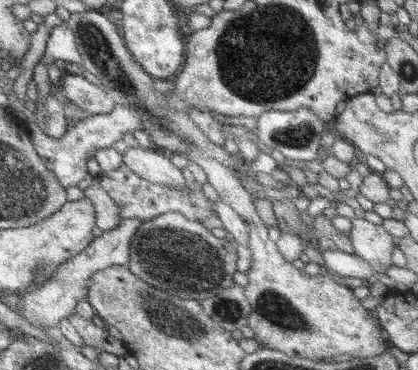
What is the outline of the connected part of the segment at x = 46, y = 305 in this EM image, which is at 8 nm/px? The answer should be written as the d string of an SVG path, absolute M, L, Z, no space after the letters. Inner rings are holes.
M136 218L123 219L122 224L116 230L96 237L86 250L60 265L60 268L56 269L56 276L50 278L36 290L24 293L21 296L21 303L17 306L17 312L20 312L20 315L36 328L40 326L58 328L66 318L70 319L76 314L80 300L89 298L90 282L96 272L116 265L129 266L134 237L144 222Z

